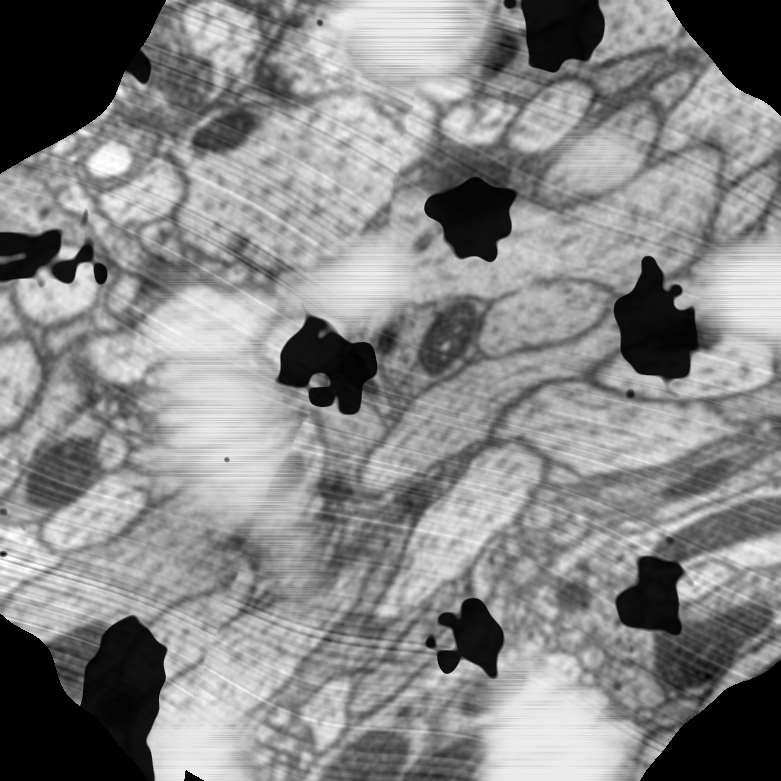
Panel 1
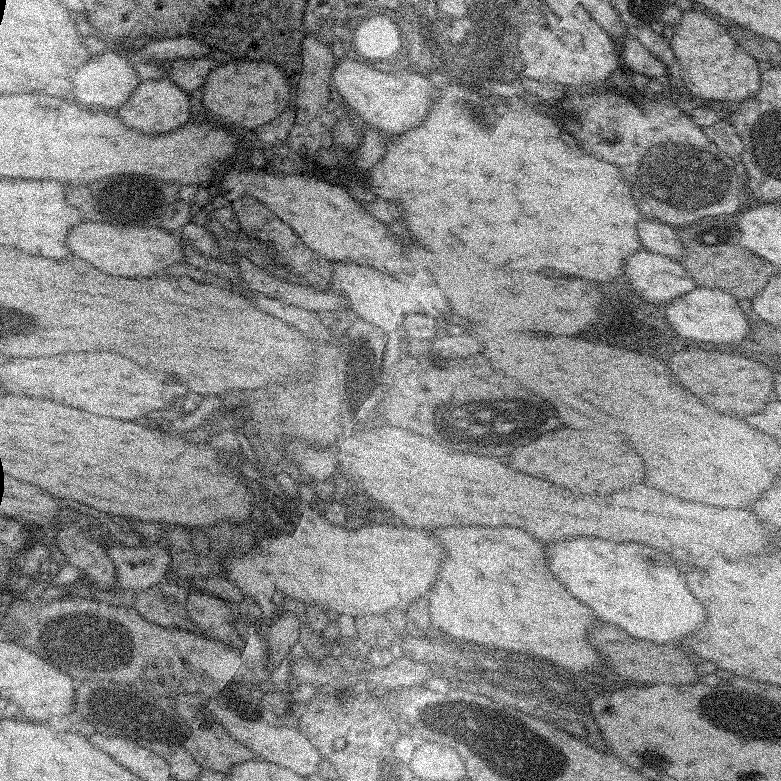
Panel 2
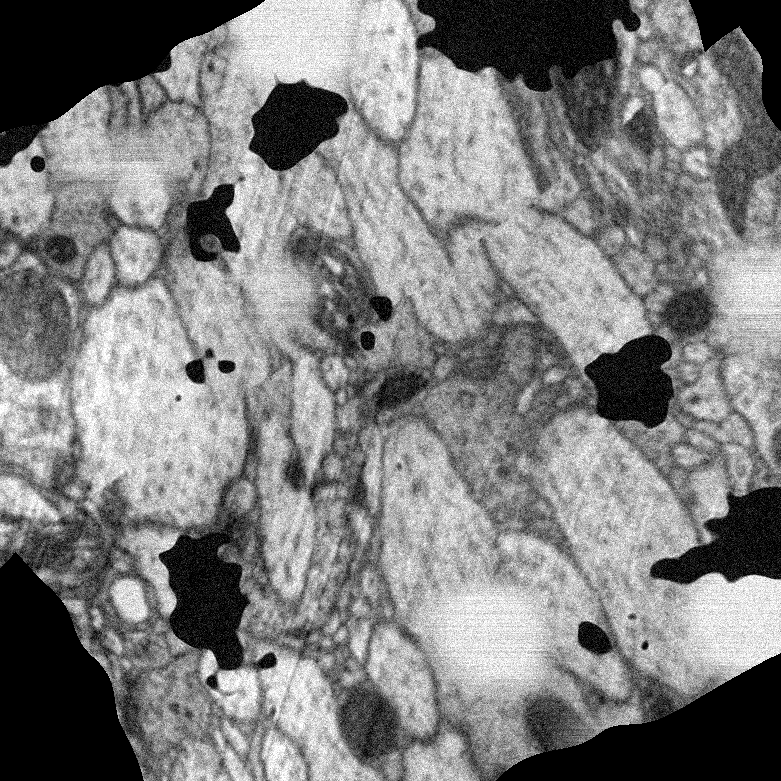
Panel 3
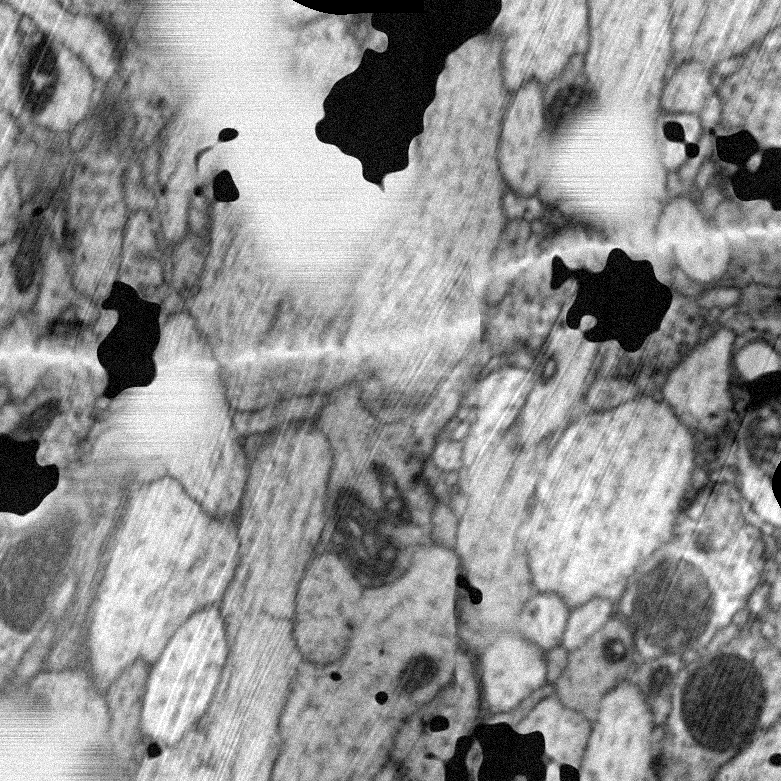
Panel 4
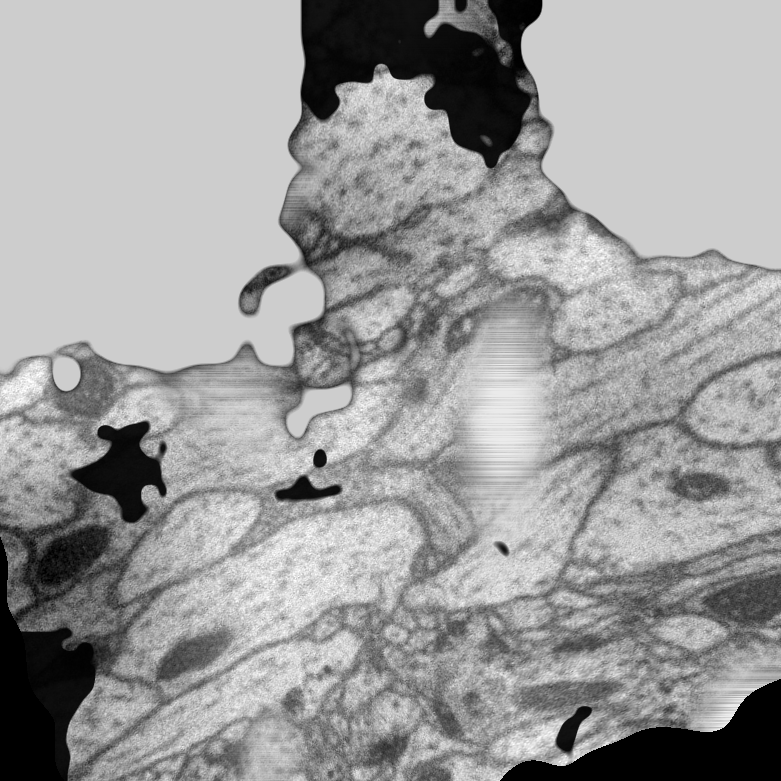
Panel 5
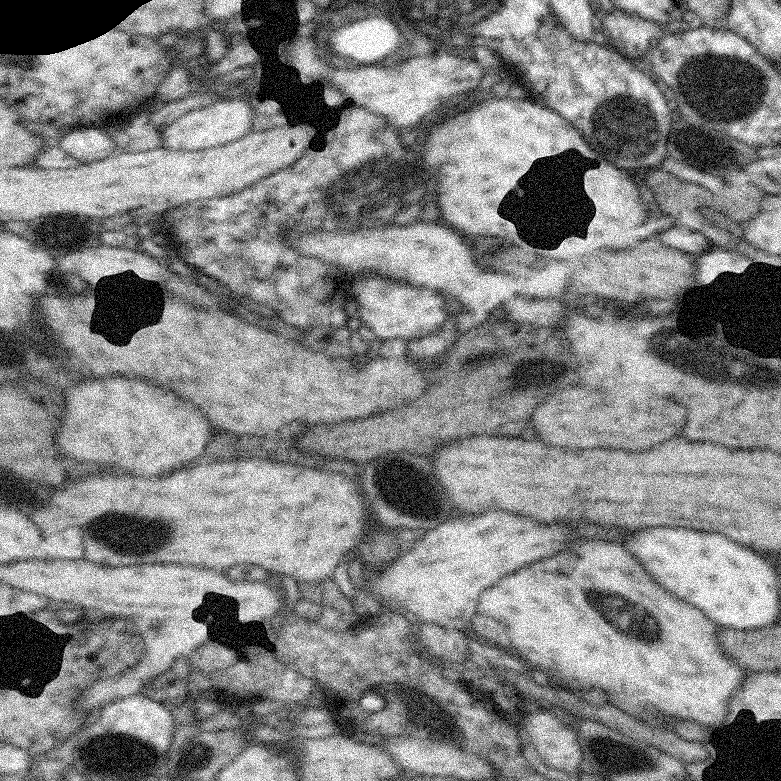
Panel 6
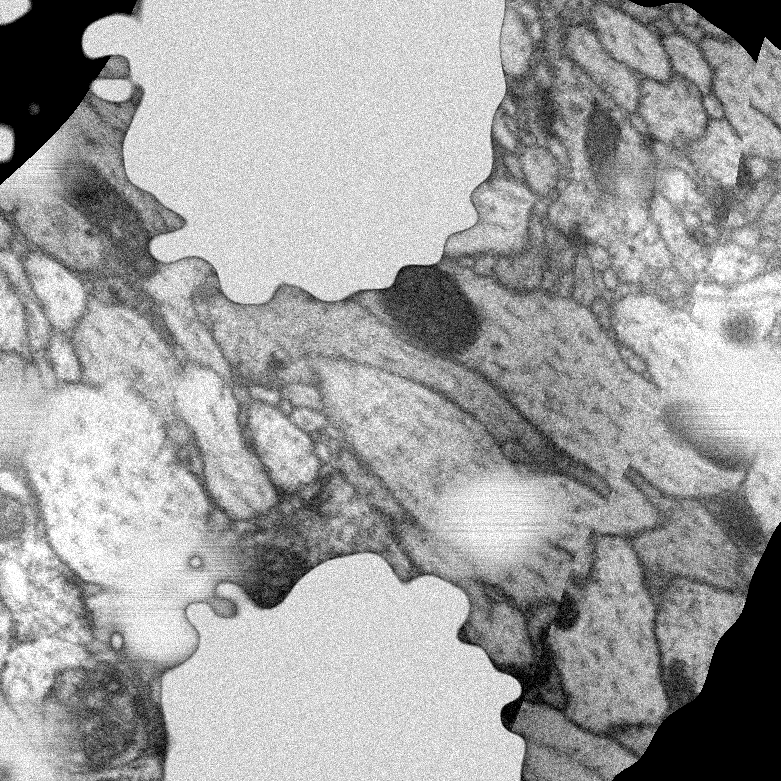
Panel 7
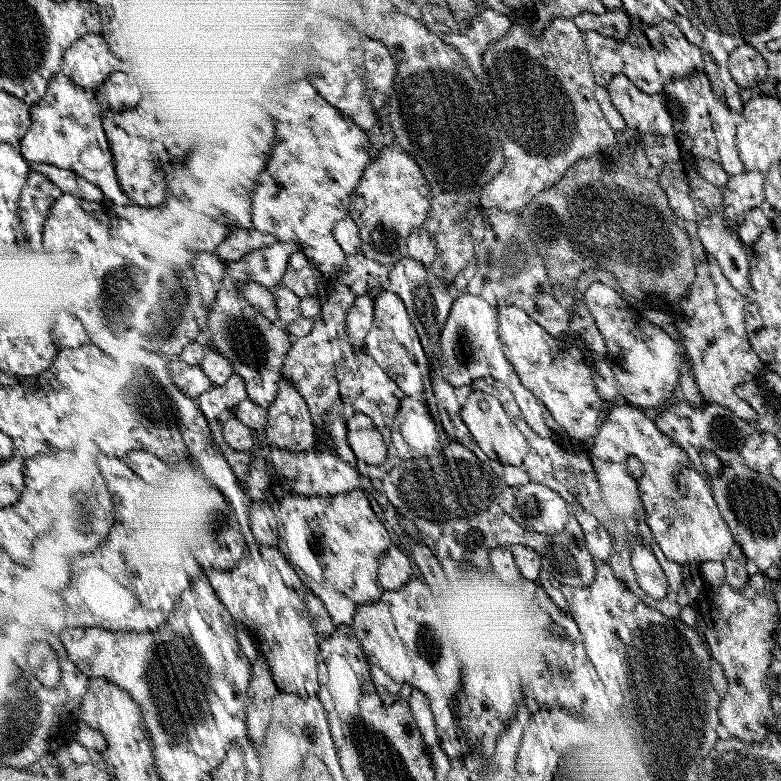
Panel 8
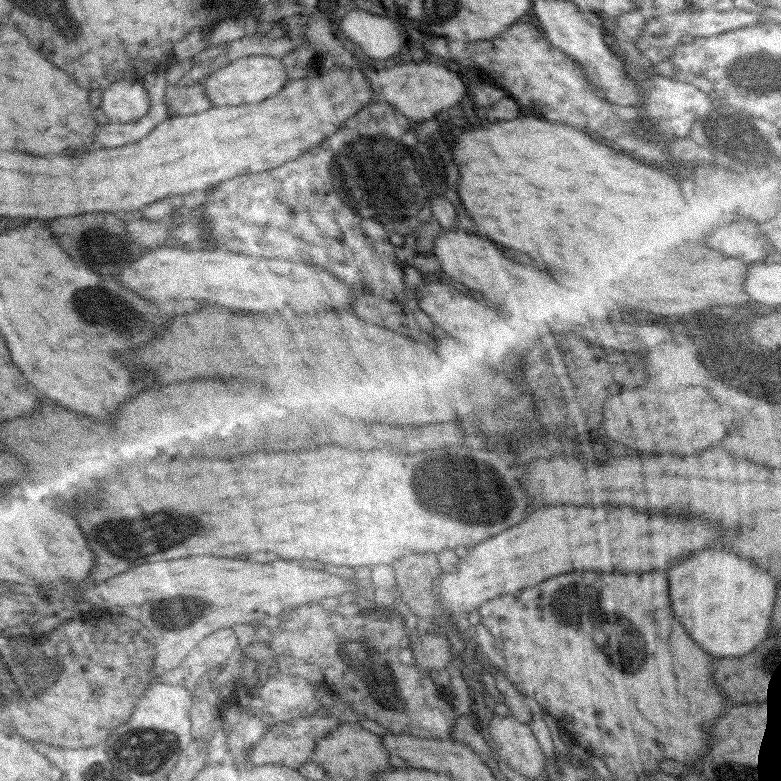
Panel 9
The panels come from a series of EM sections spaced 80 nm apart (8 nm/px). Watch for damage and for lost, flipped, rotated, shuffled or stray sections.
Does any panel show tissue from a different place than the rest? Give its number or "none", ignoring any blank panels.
8

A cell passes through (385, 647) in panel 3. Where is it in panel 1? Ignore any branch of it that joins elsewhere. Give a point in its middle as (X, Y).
(98, 516)

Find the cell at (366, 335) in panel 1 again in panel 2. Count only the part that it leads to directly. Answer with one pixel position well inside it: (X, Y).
(451, 347)

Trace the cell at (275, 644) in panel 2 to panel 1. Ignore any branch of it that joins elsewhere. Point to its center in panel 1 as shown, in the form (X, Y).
(481, 578)

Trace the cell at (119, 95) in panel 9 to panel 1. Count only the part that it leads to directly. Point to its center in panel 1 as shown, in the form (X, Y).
(0, 388)

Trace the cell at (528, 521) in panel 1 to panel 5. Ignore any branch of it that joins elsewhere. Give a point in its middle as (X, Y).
(525, 613)

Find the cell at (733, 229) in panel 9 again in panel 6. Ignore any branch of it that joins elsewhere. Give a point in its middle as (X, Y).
(685, 239)

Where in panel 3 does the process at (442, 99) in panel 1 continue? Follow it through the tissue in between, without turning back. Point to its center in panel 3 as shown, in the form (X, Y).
(100, 277)

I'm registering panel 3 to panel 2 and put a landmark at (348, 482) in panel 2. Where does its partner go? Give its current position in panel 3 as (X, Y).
(508, 355)

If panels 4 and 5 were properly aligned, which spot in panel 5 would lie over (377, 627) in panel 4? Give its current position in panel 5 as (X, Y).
(593, 268)

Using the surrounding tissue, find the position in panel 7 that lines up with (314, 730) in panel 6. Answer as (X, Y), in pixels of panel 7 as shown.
(679, 176)

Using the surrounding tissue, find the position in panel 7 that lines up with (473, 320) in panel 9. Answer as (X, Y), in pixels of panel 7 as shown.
(268, 427)

